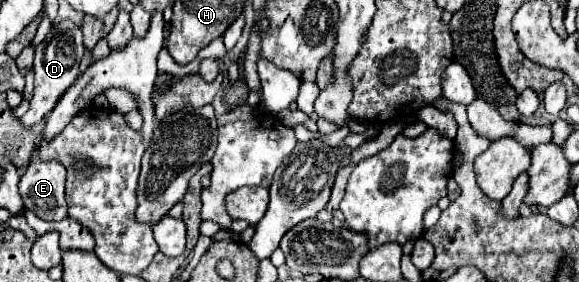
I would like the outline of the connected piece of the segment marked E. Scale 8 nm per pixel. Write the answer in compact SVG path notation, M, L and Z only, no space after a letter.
M32 162L26 174L20 178L20 196L24 200L24 208L48 222L66 218L64 182L66 168L60 162Z

